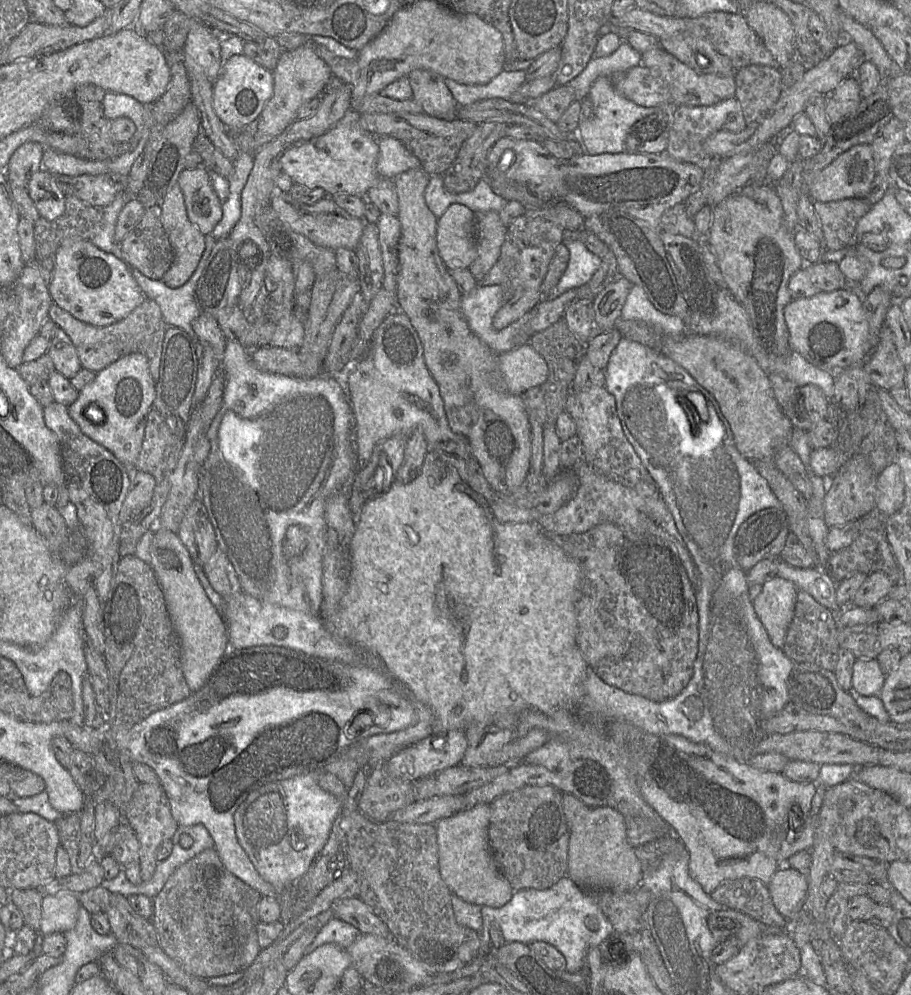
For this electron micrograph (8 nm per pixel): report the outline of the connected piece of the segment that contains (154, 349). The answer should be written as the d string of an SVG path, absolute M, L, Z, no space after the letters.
M145 298L124 319L105 327L96 327L82 322L54 303L49 309L48 317L69 336L83 369L97 373L123 356L141 353L148 358L148 368L152 380L156 383L159 379L162 346L167 325L158 304L153 300Z

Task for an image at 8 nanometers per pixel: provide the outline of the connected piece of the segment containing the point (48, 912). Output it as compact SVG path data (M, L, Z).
M74 892L44 895L39 934L45 937L53 933L63 934L73 929L77 922L80 905L79 895Z

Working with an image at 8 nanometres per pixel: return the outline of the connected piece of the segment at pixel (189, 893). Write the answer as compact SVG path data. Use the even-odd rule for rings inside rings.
M215 847L205 849L180 865L172 873L162 890L152 899L151 922L158 936L159 946L183 970L195 977L212 977L242 970L241 950L248 934L258 924L257 907L261 894L229 872Z

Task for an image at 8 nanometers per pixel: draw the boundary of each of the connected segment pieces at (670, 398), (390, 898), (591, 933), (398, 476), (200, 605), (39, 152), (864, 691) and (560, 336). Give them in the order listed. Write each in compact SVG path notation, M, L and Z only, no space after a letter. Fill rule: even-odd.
M622 337L610 356L605 374L605 387L615 398L623 432L655 481L696 565L692 585L699 614L699 642L693 675L676 697L656 702L625 692L602 681L589 667L582 707L587 712L623 718L650 734L683 736L739 762L748 763L755 755L758 743L767 736L767 720L790 702L787 683L795 662L771 643L755 613L749 597L747 572L735 558L734 540L740 526L749 517L764 509L782 508L781 503L754 464L736 448L730 425L716 399L682 366L656 349ZM691 392L698 392L706 398L707 421L702 419L702 411L689 400Z
M319 771L318 785L340 801L342 828L346 835L348 868L356 872L360 882L359 898L387 926L392 939L405 948L429 973L453 972L482 954L478 933L457 923L451 891L441 878L438 863L436 825L398 823L389 820L375 823L358 810L357 801L348 796L348 789L332 773Z
M569 875L562 877L546 890L515 891L511 900L500 908L482 906L483 924L496 923L505 943L519 942L526 945L543 941L559 950L566 960L566 970L580 972L592 947L599 946L613 934L610 921L597 902L575 885Z
M414 430L407 437L403 461L394 474L394 481L407 484L414 481L423 466L427 454L427 442L420 430Z
M156 528L151 543L151 567L164 595L166 608L181 642L181 664L192 692L199 690L228 643L224 618L207 597L194 568L194 562L177 532Z
M27 142L15 150L4 169L8 182L26 188L30 178L41 170L44 147L36 142Z
M858 659L853 668L852 690L863 696L878 696L886 680L877 659Z
M564 318L547 329L533 335L528 342L545 359L548 366L547 380L522 394L529 418L535 419L543 427L555 425L558 416L566 412L567 398L581 359L586 355L586 346L570 331Z

